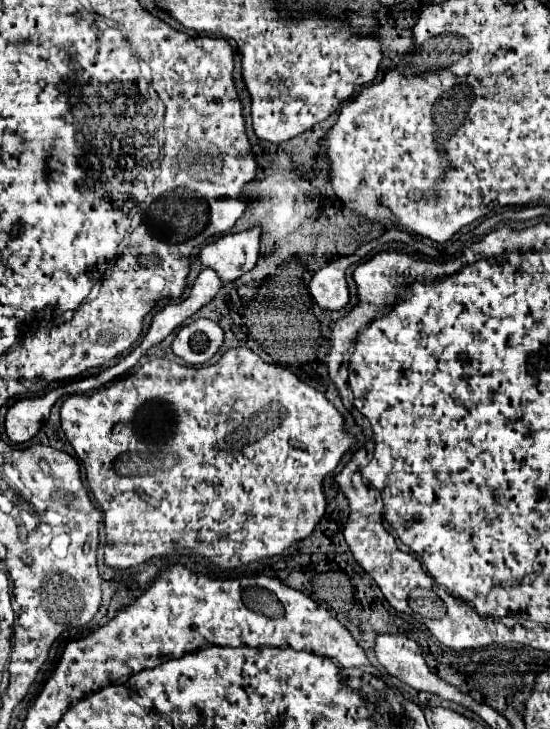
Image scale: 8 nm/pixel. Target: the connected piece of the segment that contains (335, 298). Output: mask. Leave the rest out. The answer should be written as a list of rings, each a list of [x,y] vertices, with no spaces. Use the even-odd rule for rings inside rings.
[[[333,261],[313,275],[309,291],[321,309],[339,311],[347,307],[349,287],[345,279],[346,269],[347,267],[337,268],[336,261]]]

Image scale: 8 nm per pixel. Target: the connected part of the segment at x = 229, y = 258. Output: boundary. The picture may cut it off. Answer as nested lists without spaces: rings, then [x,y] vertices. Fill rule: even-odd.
[[[259,229],[229,233],[215,243],[209,243],[197,255],[203,269],[213,269],[223,283],[239,279],[251,271],[259,255]]]

